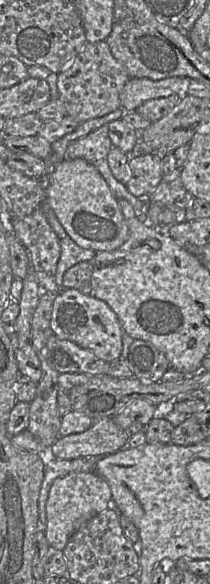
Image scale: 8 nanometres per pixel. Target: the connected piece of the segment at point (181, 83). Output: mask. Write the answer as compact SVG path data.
M131 77L121 94L121 107L126 112L135 111L144 102L165 98L172 94L186 95L189 85L188 77L171 77L161 80Z

